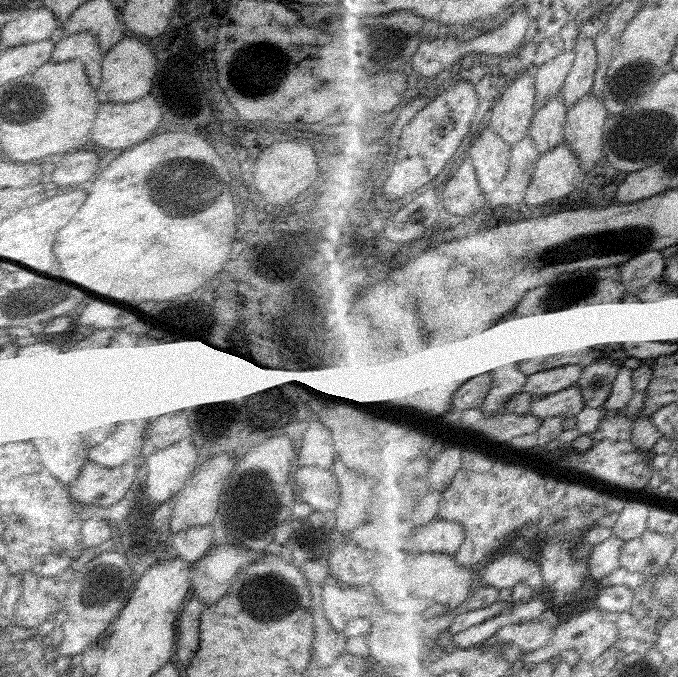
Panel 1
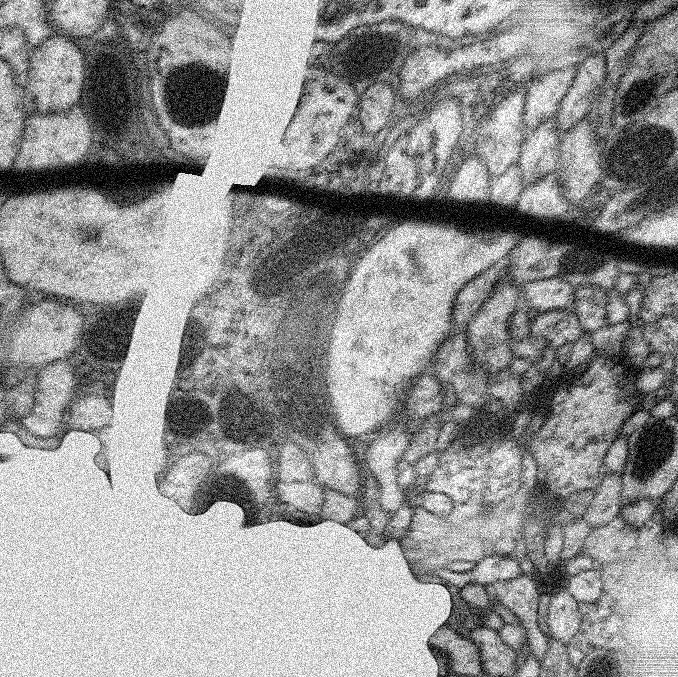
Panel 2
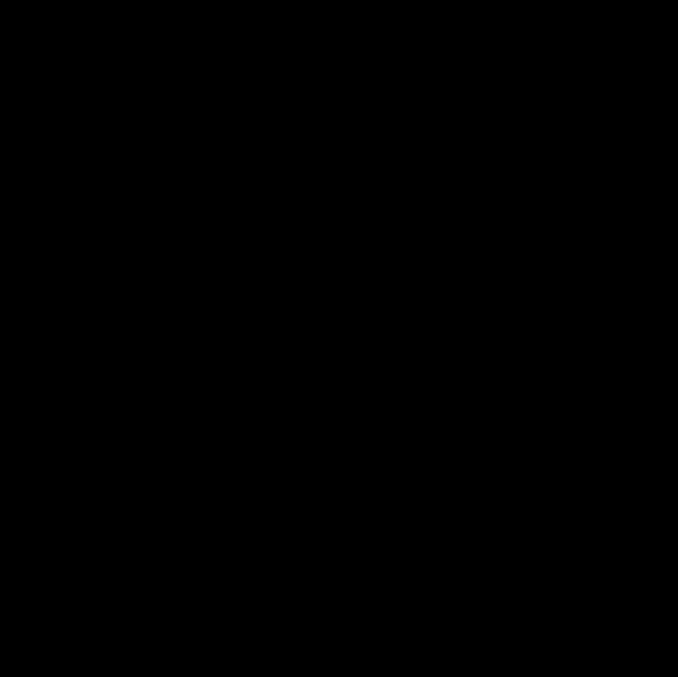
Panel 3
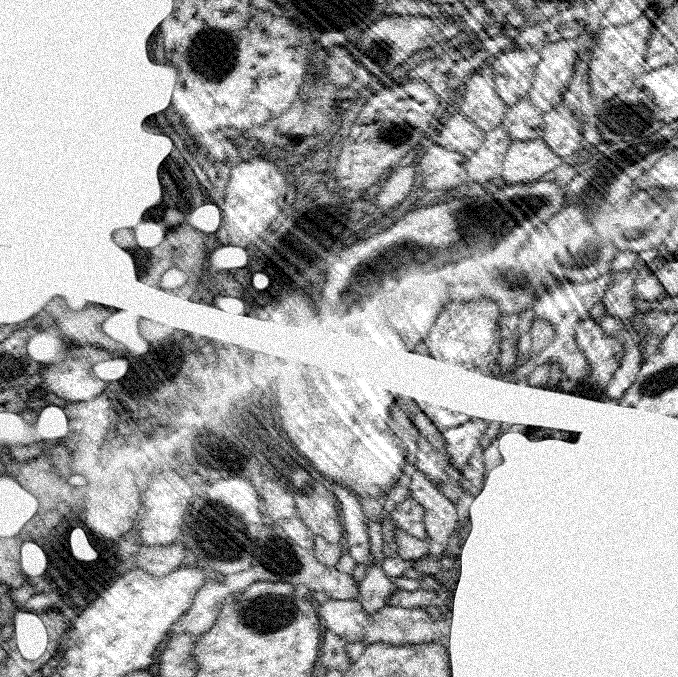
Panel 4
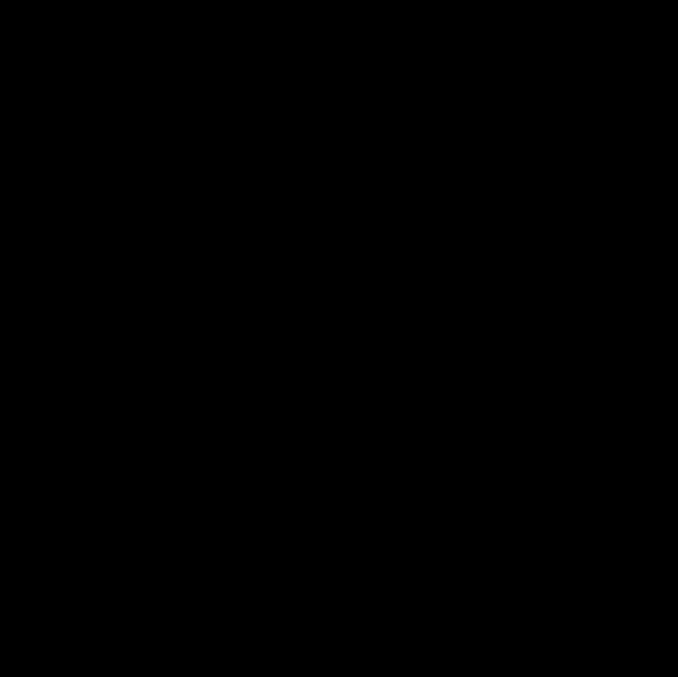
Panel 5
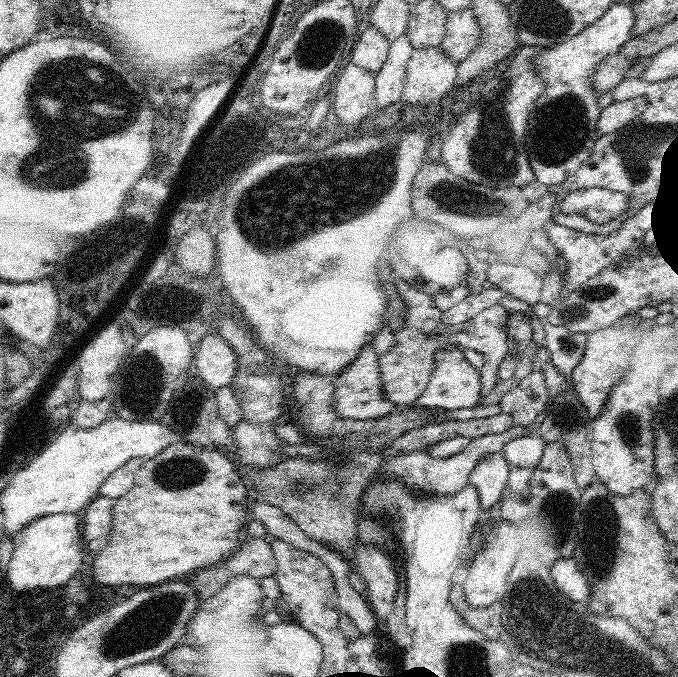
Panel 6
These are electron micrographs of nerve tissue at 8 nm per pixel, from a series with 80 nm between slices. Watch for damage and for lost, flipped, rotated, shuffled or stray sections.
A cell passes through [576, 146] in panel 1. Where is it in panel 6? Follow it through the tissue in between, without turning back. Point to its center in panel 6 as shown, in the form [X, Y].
[461, 30]

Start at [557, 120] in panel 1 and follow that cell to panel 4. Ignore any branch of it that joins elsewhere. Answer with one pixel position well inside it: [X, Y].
[524, 124]

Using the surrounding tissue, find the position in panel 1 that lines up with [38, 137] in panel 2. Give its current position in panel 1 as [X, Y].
[111, 116]

